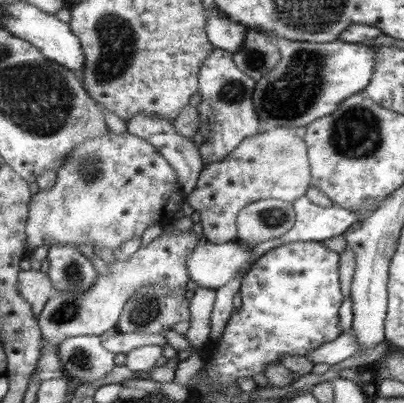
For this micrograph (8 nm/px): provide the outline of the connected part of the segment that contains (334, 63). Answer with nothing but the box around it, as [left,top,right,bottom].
[254,33,378,128]

